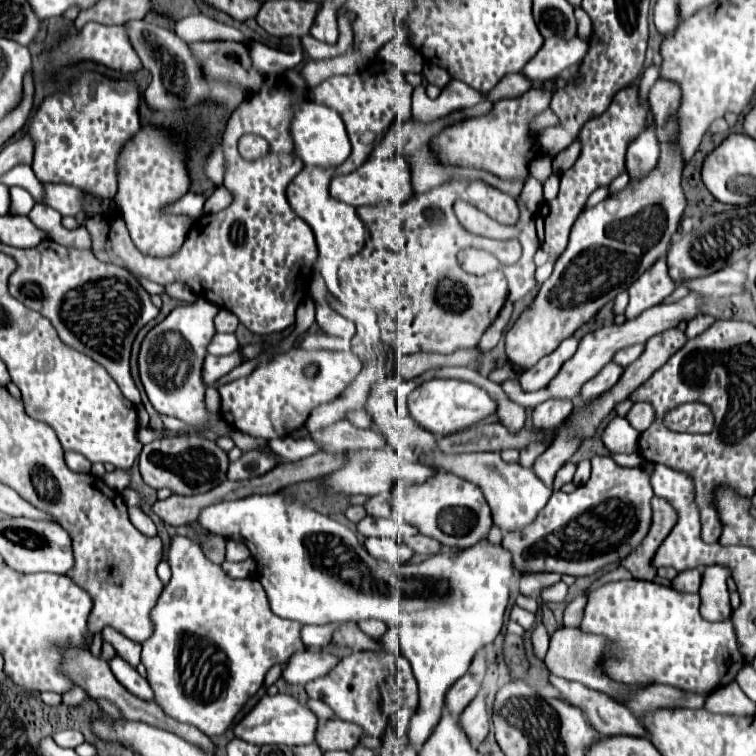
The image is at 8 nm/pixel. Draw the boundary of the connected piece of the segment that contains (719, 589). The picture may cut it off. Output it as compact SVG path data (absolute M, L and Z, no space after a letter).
M723 564L707 566L703 572L701 582L701 616L709 622L723 621L731 616L732 607L729 604L729 592L727 592L727 578L731 576L731 570Z

